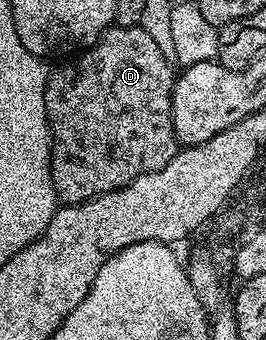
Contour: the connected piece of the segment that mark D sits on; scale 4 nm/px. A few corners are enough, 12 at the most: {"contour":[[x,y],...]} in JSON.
{"contour":[[113,26],[44,95],[64,206],[178,151],[173,61]]}

